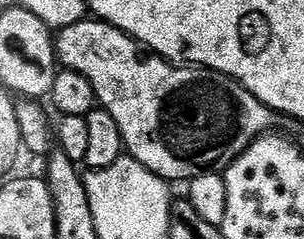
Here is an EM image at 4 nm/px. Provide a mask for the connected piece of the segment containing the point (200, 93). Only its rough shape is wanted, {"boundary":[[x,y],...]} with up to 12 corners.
{"boundary":[[109,22],[60,27],[128,155],[170,184],[263,133],[225,74]]}

